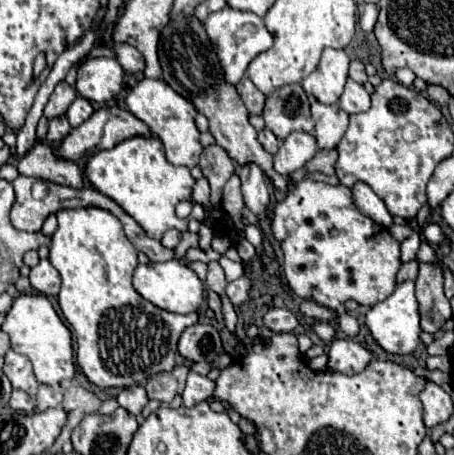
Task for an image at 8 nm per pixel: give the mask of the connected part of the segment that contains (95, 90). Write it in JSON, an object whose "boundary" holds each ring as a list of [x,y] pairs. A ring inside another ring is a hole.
{"boundary":[[[92,58],[78,68],[76,90],[90,102],[106,102],[122,90],[124,70],[114,58]]]}

